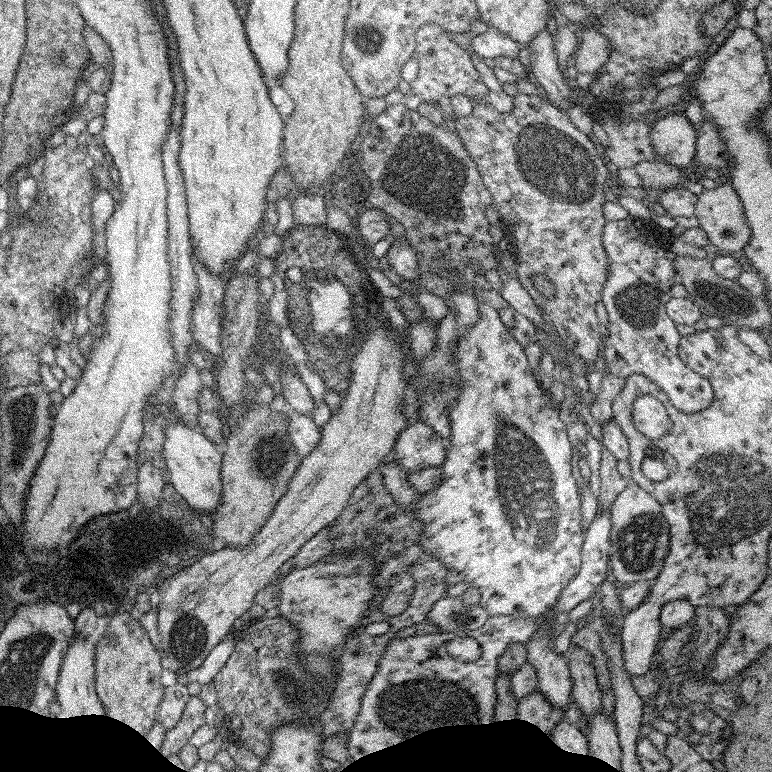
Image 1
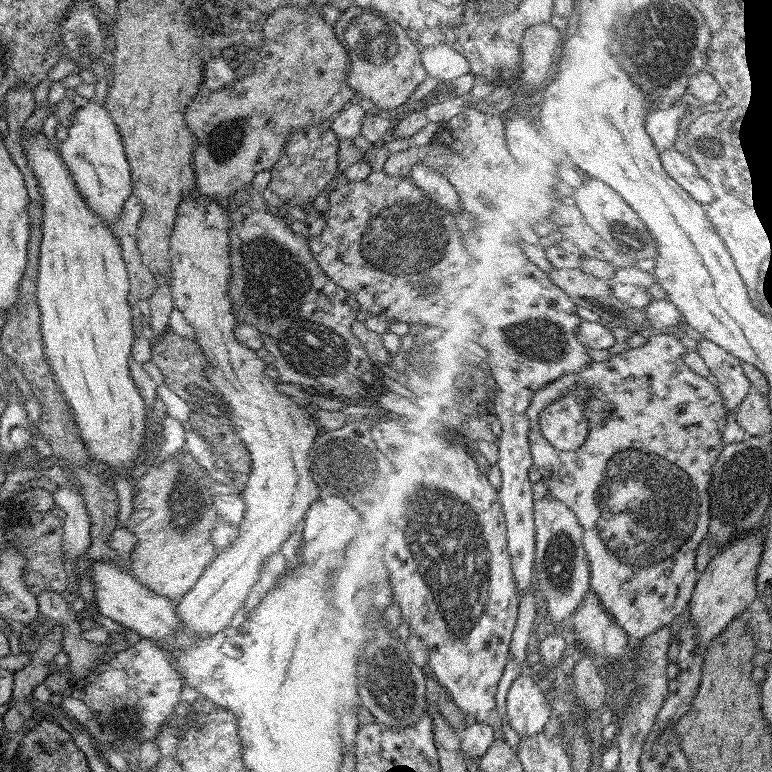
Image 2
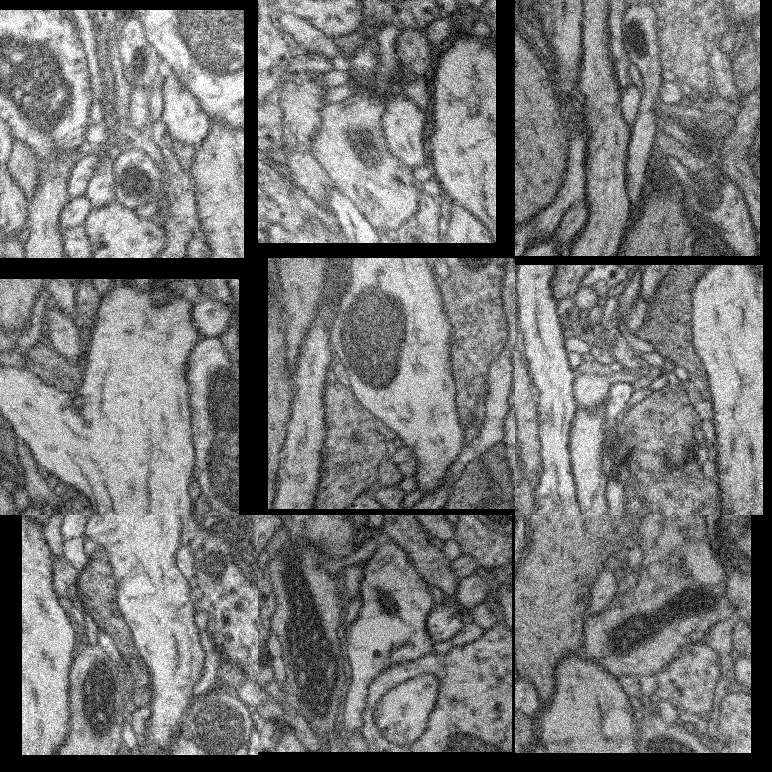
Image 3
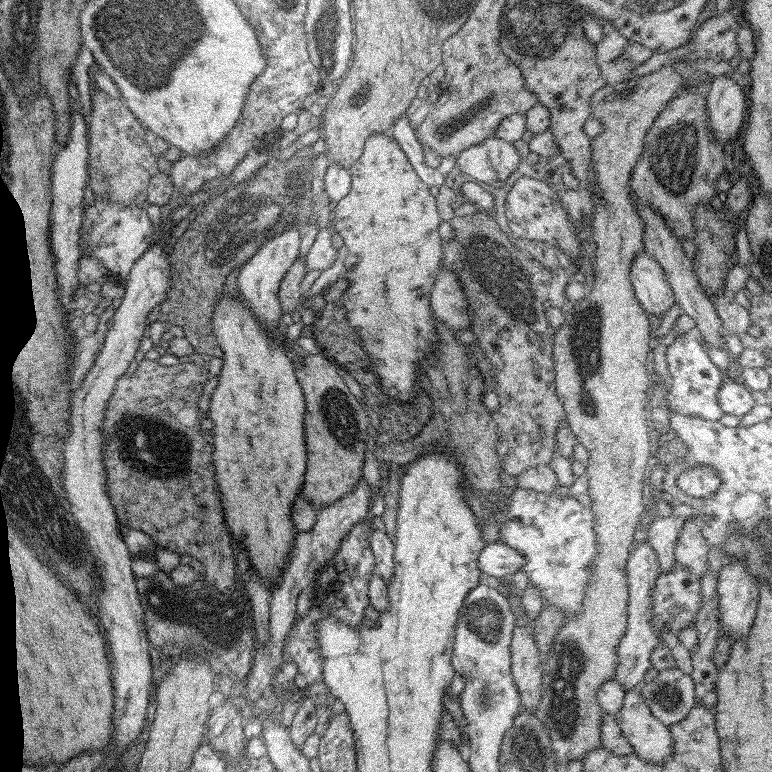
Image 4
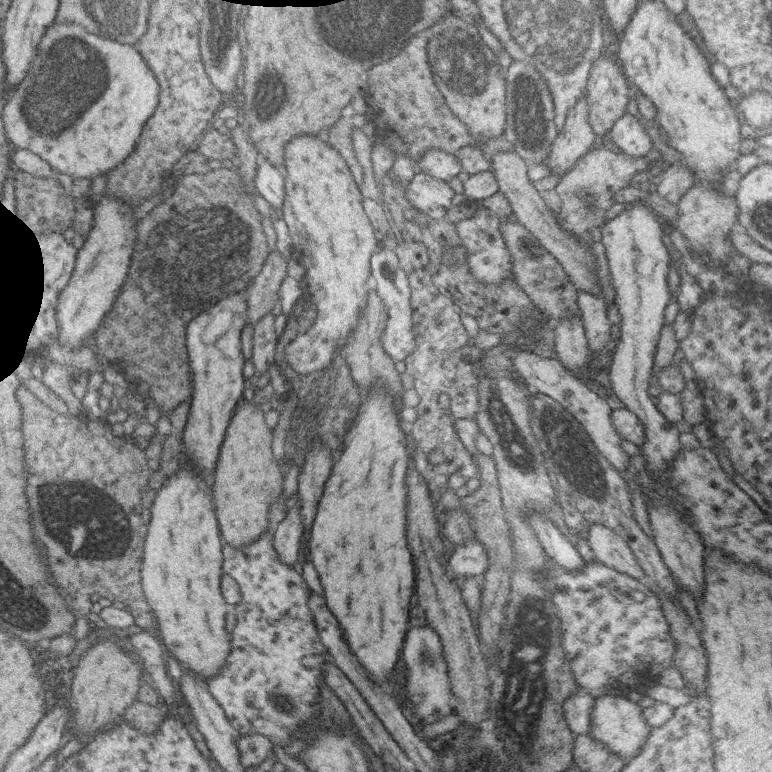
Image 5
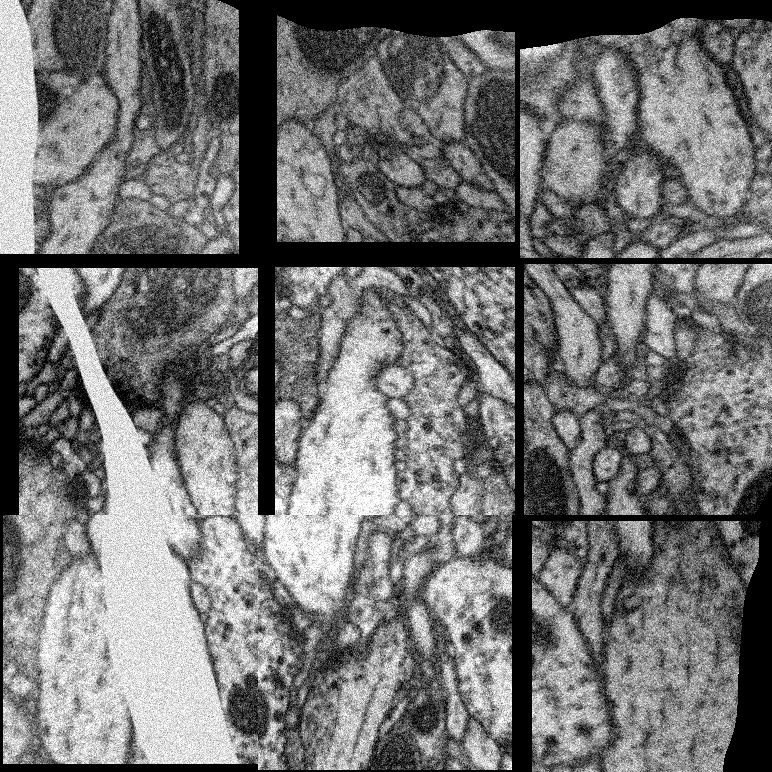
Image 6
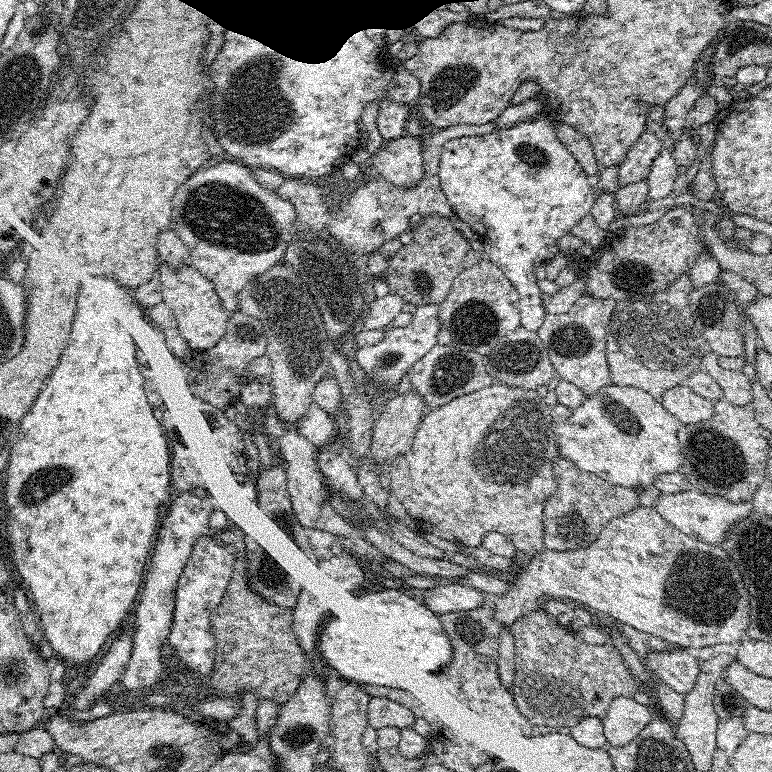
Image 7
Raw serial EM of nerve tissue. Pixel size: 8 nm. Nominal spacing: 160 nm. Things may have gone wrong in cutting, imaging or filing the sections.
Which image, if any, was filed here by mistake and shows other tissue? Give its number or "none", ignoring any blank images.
7

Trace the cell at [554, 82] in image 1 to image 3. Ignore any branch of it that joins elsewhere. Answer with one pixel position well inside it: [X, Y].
[361, 236]

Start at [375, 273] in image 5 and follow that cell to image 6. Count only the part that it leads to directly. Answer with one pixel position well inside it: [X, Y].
[394, 382]

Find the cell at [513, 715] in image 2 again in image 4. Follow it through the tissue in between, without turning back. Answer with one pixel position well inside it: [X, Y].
[640, 639]

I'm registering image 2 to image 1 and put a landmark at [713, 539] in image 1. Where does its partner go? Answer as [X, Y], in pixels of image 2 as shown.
[634, 560]

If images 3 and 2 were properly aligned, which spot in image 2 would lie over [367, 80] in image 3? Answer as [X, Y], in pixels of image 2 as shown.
[497, 82]

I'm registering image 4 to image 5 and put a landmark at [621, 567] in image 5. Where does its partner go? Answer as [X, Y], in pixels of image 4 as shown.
[688, 539]

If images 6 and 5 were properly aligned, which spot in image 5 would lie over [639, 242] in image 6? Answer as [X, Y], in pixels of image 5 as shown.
[640, 165]

